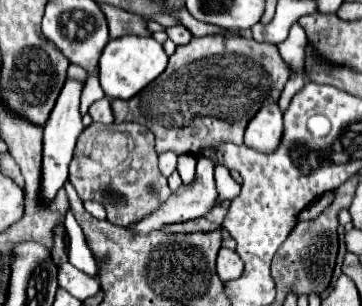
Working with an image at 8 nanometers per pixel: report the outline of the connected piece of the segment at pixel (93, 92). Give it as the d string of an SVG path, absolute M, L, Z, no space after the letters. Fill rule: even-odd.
M98 73L89 74L89 76L87 76L87 82L85 82L83 96L81 96L81 112L87 114L87 108L89 108L95 100L99 100L99 98L103 98L103 96L105 96L105 94L103 94L103 90L101 90L101 86L99 86Z

